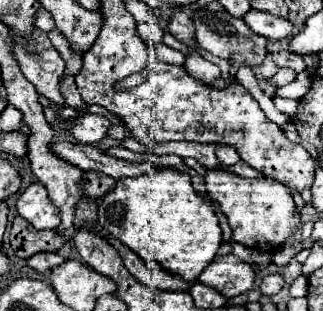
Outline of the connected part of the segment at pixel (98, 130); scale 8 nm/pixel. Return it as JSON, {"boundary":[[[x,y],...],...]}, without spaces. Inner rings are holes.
{"boundary":[[[81,114],[73,118],[73,126],[69,128],[71,136],[81,144],[95,144],[99,142],[109,128],[109,120],[97,114]]]}

